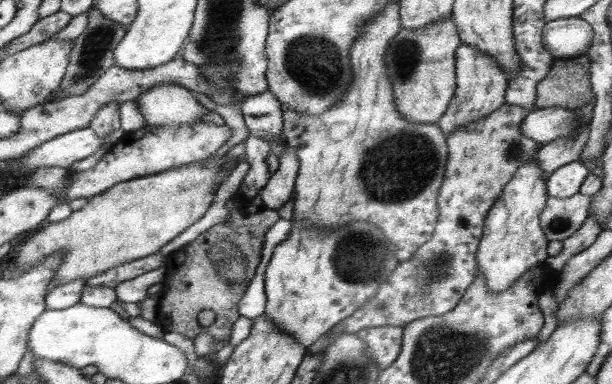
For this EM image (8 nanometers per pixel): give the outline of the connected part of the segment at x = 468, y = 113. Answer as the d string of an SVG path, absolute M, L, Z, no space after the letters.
M461 45L458 50L458 91L446 117L443 117L443 120L437 124L443 127L449 138L449 135L457 132L461 126L477 123L499 111L499 108L506 103L508 87L508 78L499 59L475 46Z

